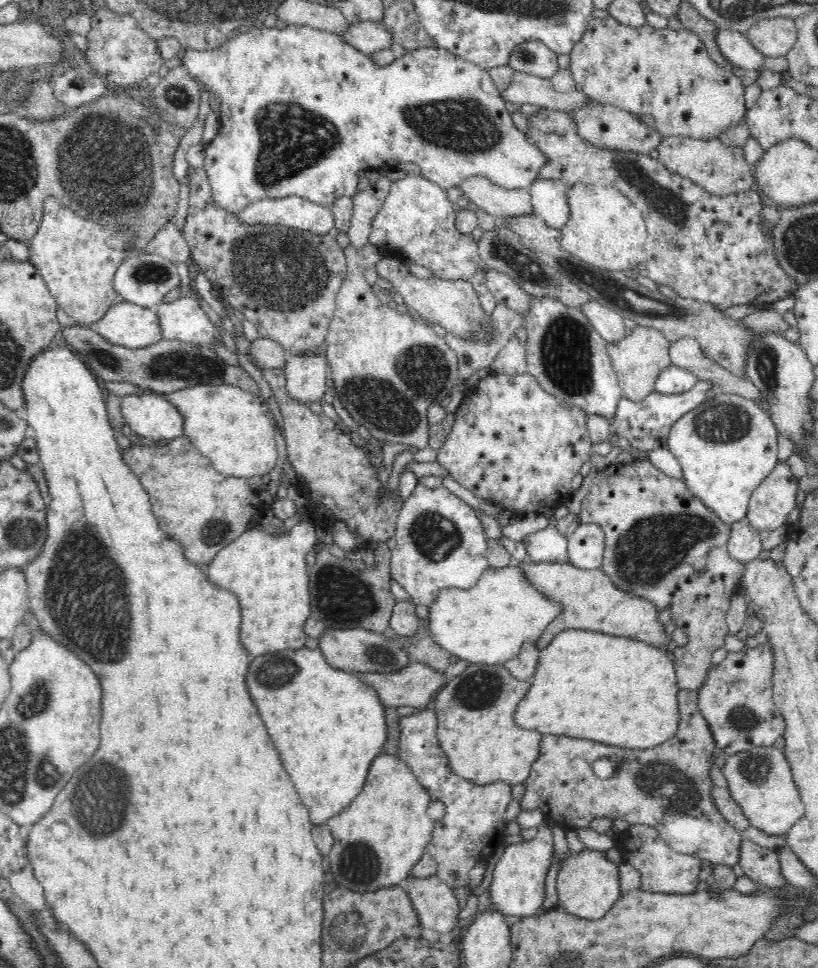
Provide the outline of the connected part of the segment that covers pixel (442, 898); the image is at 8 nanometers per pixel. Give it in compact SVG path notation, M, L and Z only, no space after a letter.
M408 876L402 885L407 890L423 928L438 932L442 940L449 940L458 932L458 900L452 888L441 878Z

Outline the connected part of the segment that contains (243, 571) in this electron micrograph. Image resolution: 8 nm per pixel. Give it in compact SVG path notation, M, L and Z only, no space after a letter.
M298 522L288 534L280 538L275 538L260 528L252 528L244 532L240 538L236 538L236 541L222 547L208 563L206 578L209 583L217 588L229 590L237 598L241 616L241 625L237 630L238 642L248 651L249 656L257 657L274 651L305 647L308 636L304 632L304 622L311 617L308 566L305 557L317 544L315 527L307 522Z

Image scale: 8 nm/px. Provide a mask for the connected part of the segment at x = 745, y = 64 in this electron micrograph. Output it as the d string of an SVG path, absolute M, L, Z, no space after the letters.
M718 29L716 43L729 65L748 71L763 68L765 57L746 39L744 32Z

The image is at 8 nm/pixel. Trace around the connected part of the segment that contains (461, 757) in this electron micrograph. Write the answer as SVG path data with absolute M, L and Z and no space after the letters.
M469 663L459 675L447 680L436 693L434 712L437 718L437 742L448 759L449 768L475 786L487 786L502 781L510 786L524 784L531 764L537 759L540 734L518 728L513 720L513 711L520 698L526 694L530 681L518 680L504 664L486 665Z

